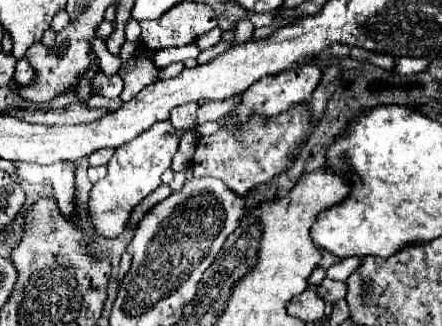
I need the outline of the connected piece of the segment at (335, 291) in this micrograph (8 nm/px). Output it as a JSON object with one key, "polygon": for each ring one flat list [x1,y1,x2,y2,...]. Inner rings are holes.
{"polygon":[[324,279,320,285,318,285,318,295,326,301,326,303,336,303,340,299,346,297,346,283,342,281,332,281,332,279]]}

